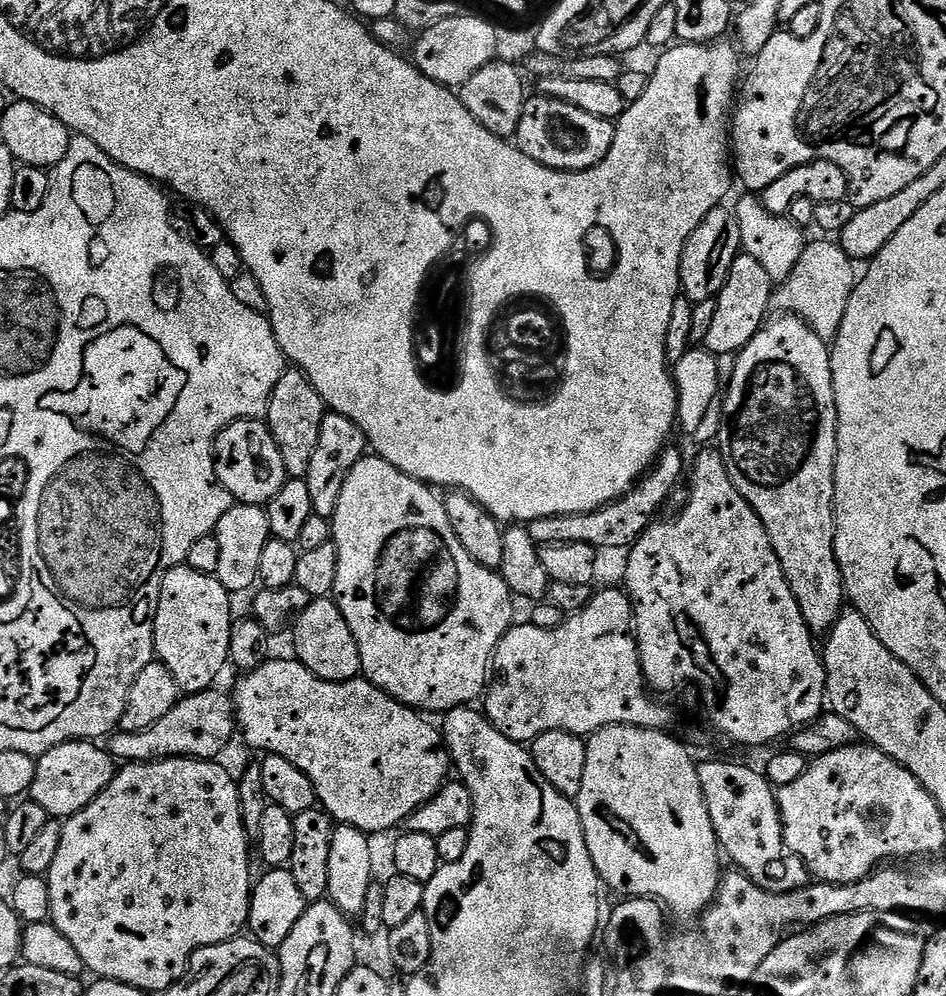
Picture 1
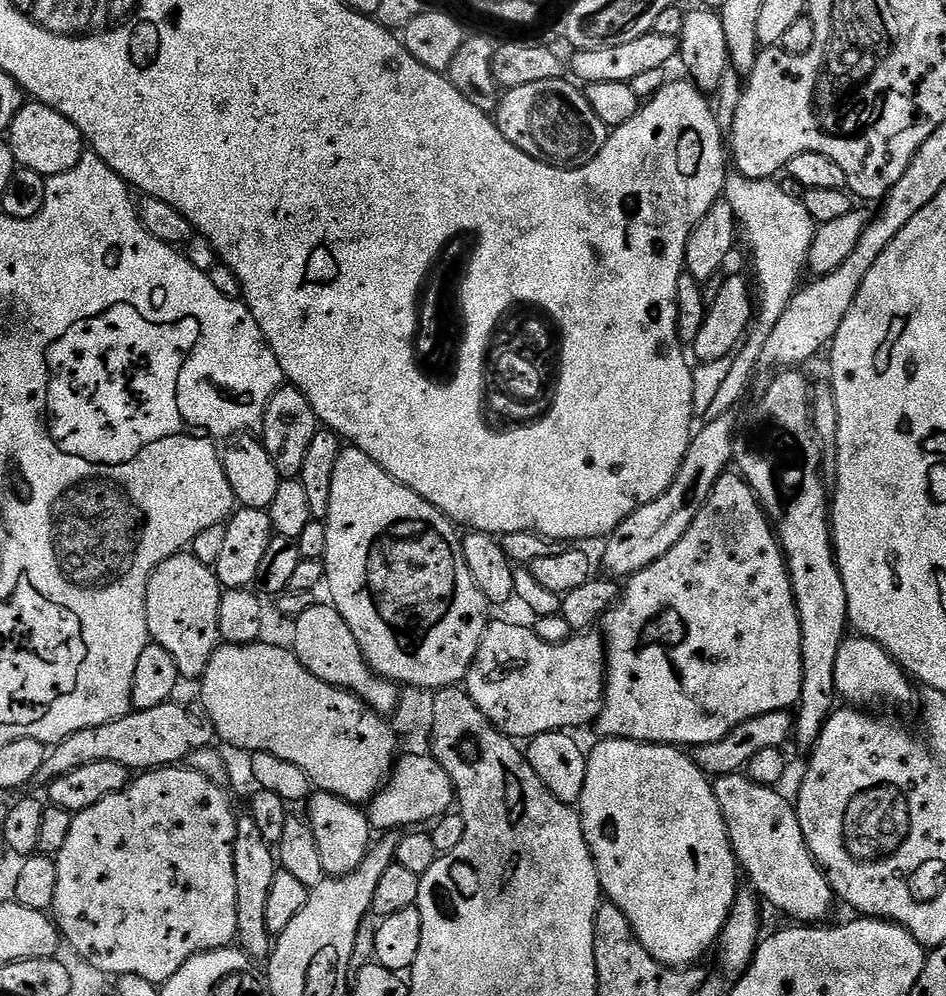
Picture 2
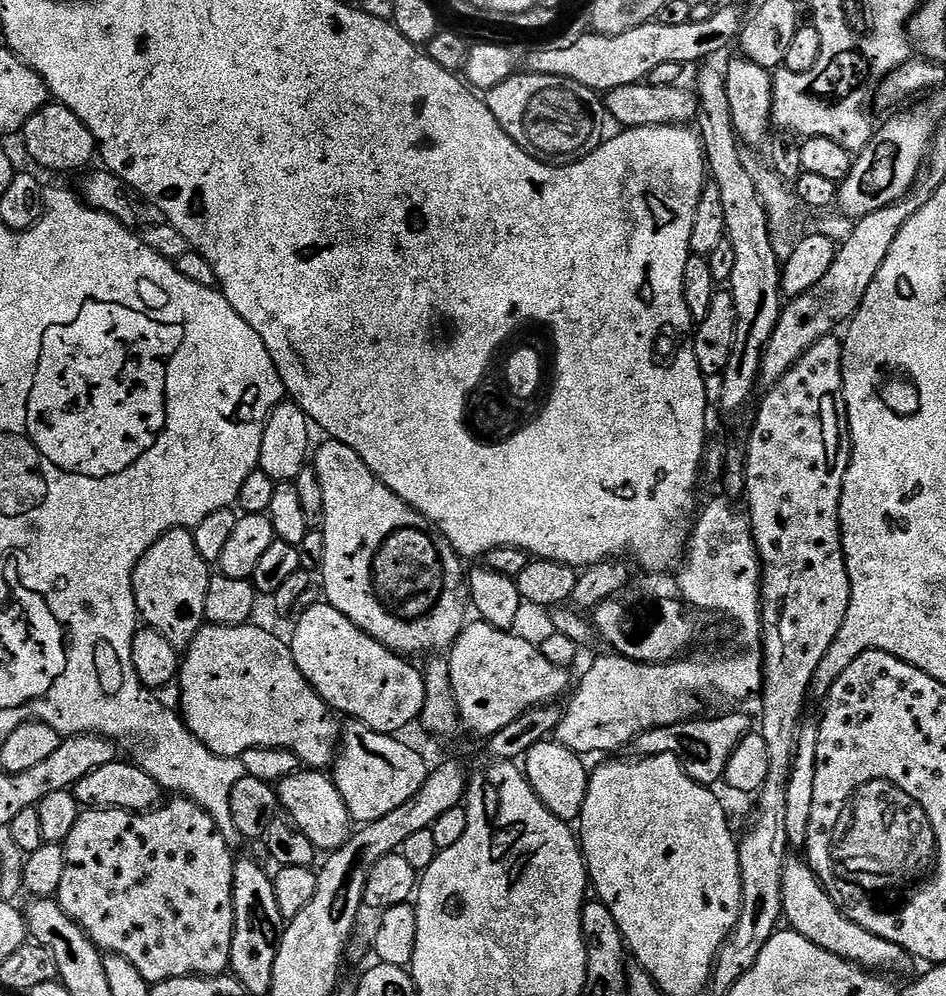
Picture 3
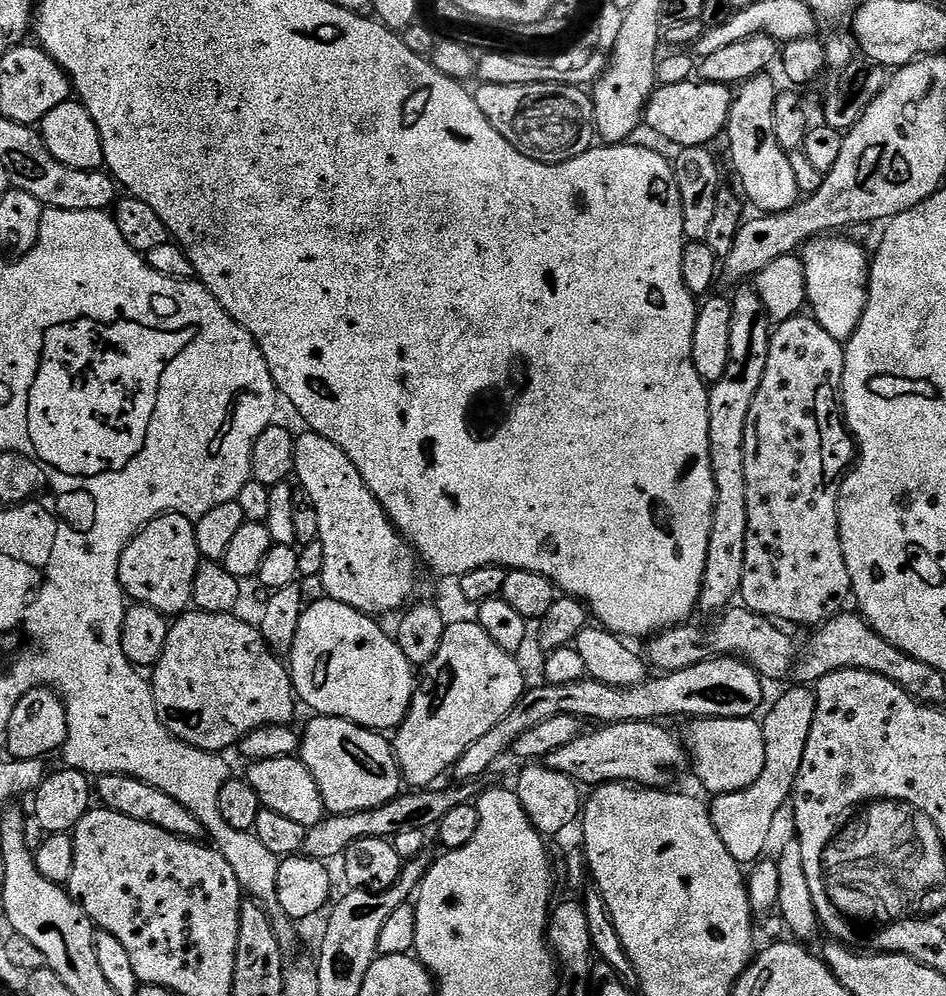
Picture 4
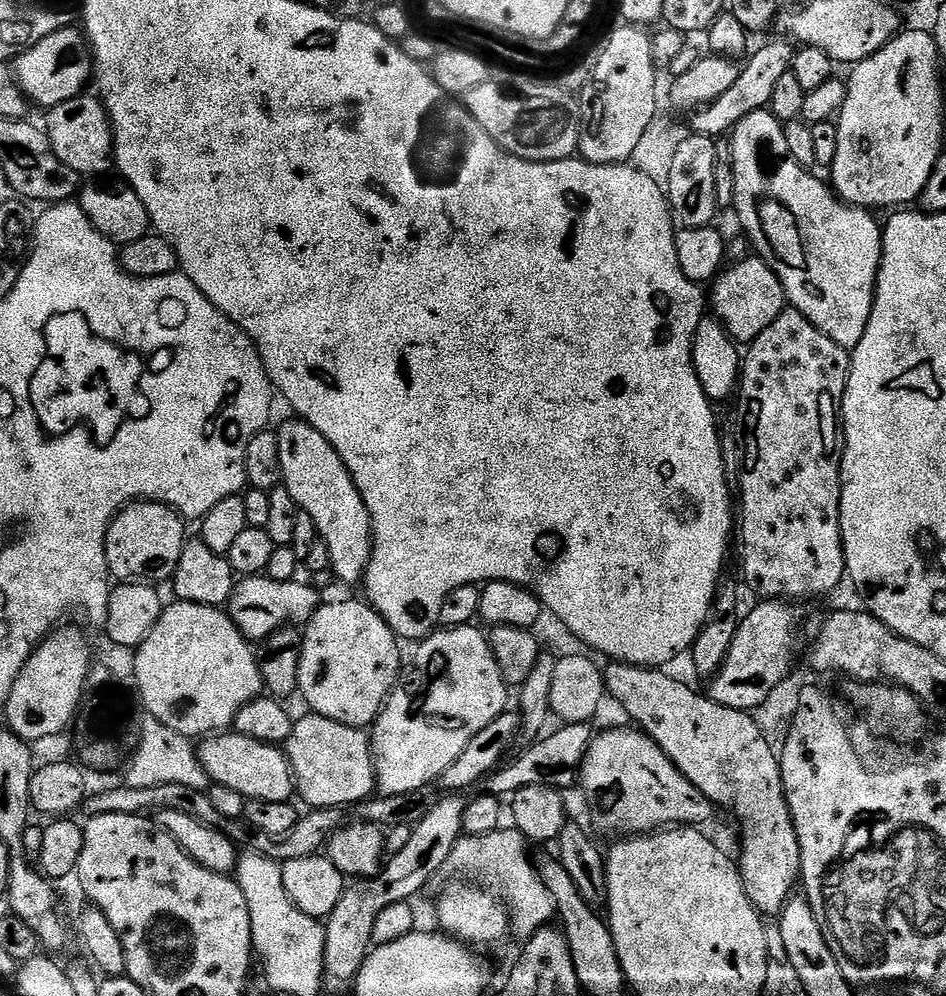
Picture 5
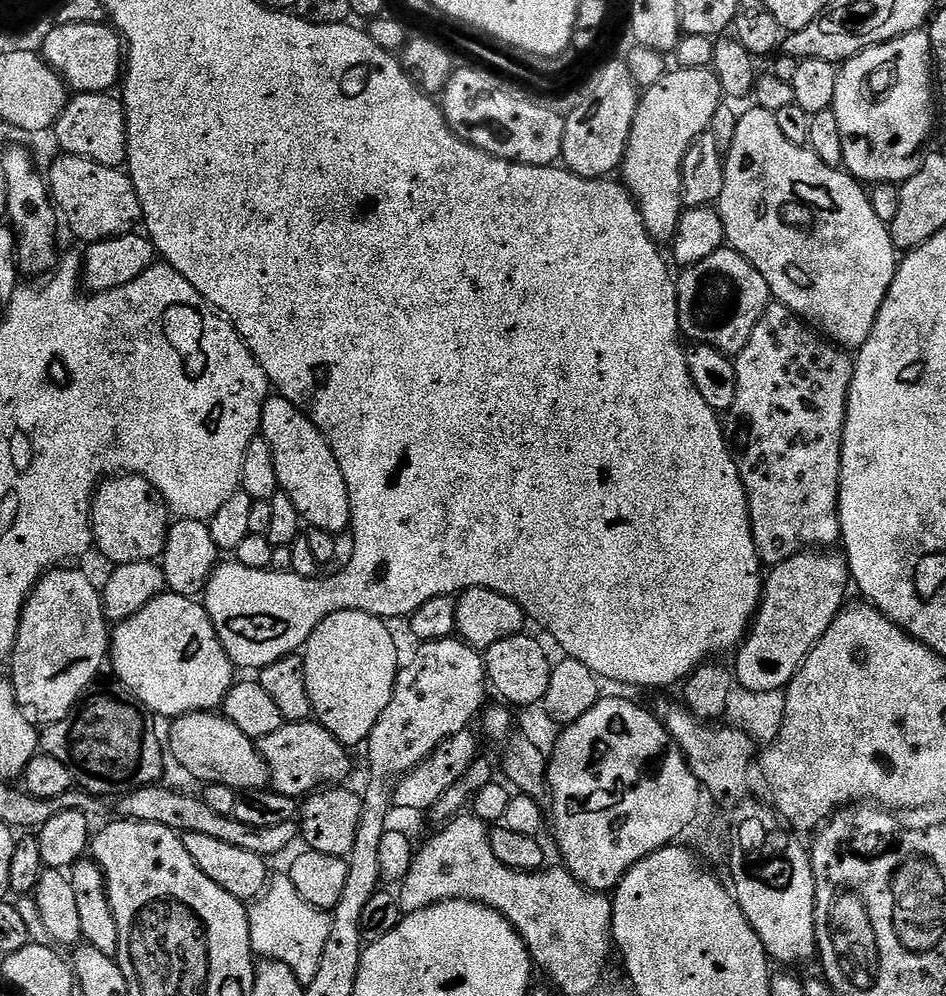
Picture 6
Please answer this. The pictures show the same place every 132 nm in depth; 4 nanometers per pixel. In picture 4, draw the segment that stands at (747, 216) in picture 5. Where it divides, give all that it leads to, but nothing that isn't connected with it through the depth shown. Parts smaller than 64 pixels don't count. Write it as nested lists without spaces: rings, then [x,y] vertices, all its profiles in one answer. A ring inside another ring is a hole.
[[[768,74],[752,76],[739,85],[740,93],[735,93],[726,129],[732,168],[740,179],[739,191],[760,214],[784,212],[798,202],[794,170],[788,161],[788,153],[778,146],[778,138],[774,138],[774,102],[778,85],[770,77]],[[817,238],[809,240],[802,249],[806,274],[807,303],[812,319],[819,322],[830,338],[846,342],[858,330],[868,301],[869,253],[864,253],[852,240]]]

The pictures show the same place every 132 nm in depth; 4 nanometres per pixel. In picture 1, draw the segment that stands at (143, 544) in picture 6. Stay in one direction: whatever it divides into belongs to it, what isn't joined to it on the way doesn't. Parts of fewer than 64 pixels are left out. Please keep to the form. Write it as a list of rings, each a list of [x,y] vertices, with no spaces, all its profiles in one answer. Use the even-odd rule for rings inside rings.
[[[181,566],[171,568],[160,583],[160,597],[154,618],[155,655],[159,663],[174,674],[174,682],[178,682],[181,693],[206,692],[220,676],[220,671],[229,667],[228,651],[230,650],[230,630],[234,613],[232,613],[233,597],[224,589],[222,582],[215,576],[207,576],[198,570]]]

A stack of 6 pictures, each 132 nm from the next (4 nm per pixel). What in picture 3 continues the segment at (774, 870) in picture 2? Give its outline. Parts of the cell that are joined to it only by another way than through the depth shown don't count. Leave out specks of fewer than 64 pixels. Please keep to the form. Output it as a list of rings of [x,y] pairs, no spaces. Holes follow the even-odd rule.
[[[792,858],[784,865],[782,906],[787,927],[802,934],[802,938],[814,942],[814,946],[822,946],[822,950],[855,962],[864,970],[879,970],[884,974],[907,970],[910,963],[908,952],[894,942],[886,942],[886,938],[870,934],[870,930],[862,930],[858,922],[850,922],[850,918],[843,916],[838,906],[834,906],[830,894],[826,894],[826,890],[820,885],[820,879],[814,874],[812,867],[803,859]]]

